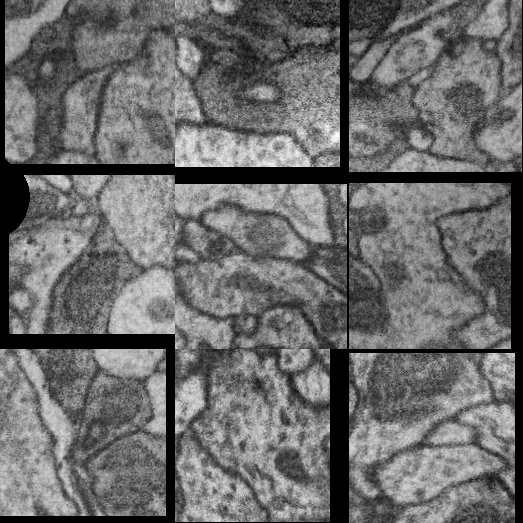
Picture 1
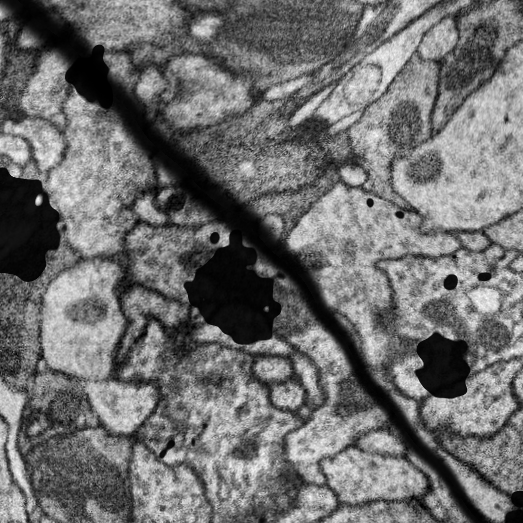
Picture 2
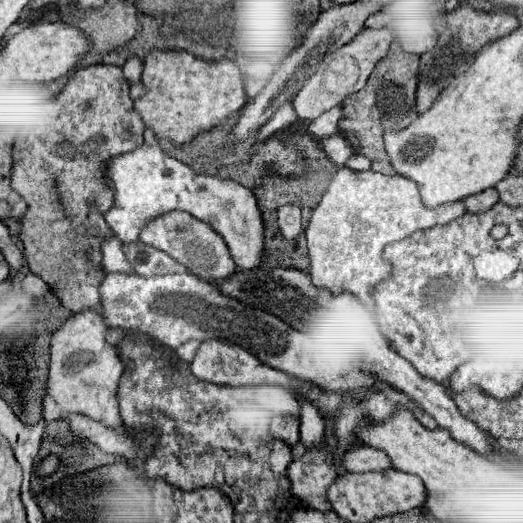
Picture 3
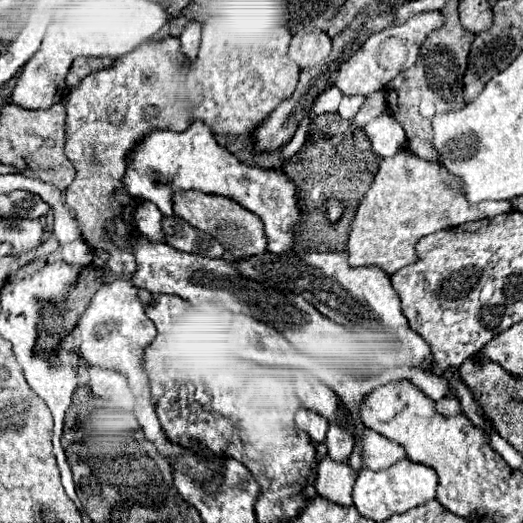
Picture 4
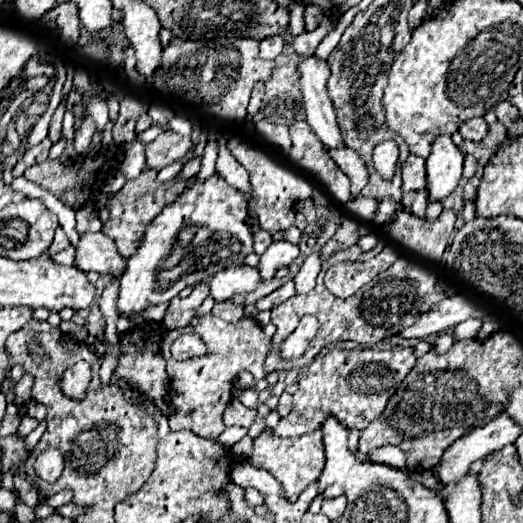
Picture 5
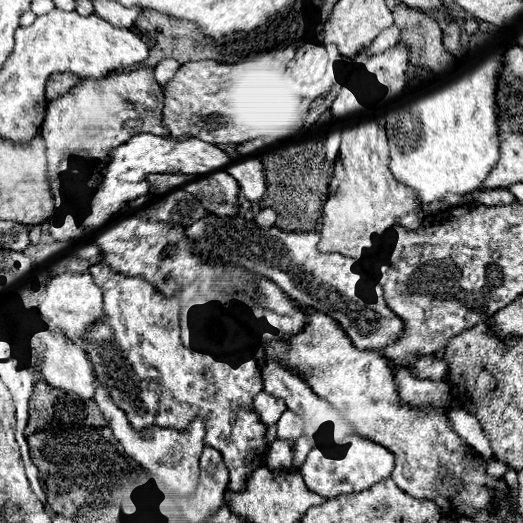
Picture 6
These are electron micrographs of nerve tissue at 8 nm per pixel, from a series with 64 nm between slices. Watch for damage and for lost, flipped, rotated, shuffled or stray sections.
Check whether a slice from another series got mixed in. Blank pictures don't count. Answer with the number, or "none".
5

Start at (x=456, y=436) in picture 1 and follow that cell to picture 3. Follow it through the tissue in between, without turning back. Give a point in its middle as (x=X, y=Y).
(x=361, y=458)

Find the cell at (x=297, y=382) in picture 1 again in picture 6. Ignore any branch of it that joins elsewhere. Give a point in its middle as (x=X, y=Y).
(x=270, y=409)

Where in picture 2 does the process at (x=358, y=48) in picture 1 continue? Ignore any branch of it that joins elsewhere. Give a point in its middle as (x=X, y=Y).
(x=283, y=91)

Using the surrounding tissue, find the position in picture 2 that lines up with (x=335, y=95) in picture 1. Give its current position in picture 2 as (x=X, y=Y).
(x=288, y=135)

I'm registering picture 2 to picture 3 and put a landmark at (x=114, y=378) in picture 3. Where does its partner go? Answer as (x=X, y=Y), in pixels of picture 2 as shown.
(x=113, y=336)

